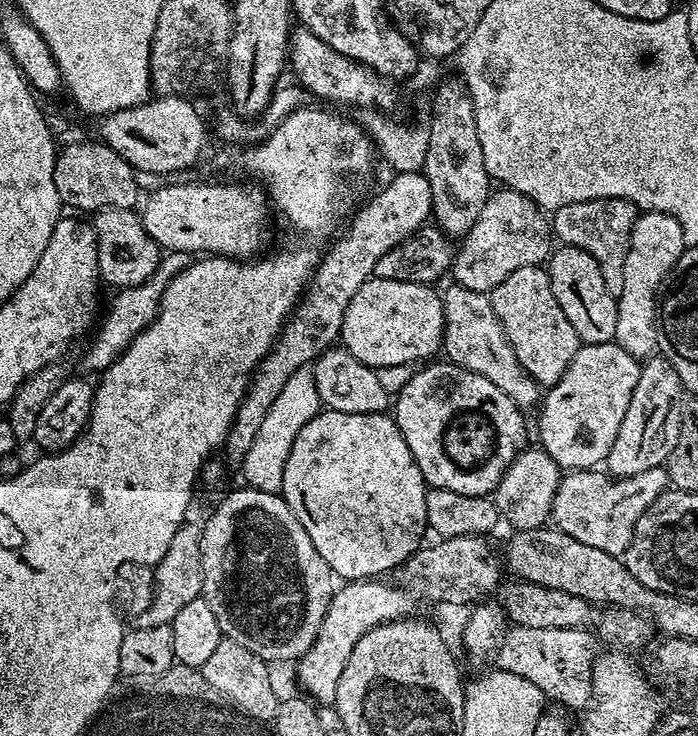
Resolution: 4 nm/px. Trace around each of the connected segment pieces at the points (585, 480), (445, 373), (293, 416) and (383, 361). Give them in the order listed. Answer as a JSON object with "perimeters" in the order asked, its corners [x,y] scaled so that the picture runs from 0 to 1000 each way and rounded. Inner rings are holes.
{"perimeters":[[[[956,635],[920,639],[920,644],[878,649],[860,639],[819,639],[804,651],[791,683],[789,711],[802,723],[851,742],[851,747],[868,747],[868,753],[893,757],[905,739],[908,715],[923,694],[958,662]]],[[[625,492],[609,493],[603,505],[593,507],[574,524],[569,538],[566,534],[564,569],[576,584],[576,595],[582,595],[582,606],[587,606],[587,617],[593,617],[599,639],[605,639],[609,658],[633,666],[650,666],[650,671],[699,674],[709,670],[719,644],[725,644],[739,618],[752,607],[751,596],[756,592],[756,582],[751,577],[752,561],[731,546],[713,524],[708,524],[702,514],[691,514],[691,508],[679,508],[646,492],[619,493]]],[[[441,497],[428,500],[421,508],[415,508],[415,514],[400,531],[398,541],[393,541],[387,557],[381,557],[375,579],[370,579],[370,590],[364,590],[364,601],[358,601],[358,611],[352,611],[347,622],[348,656],[370,666],[401,668],[404,644],[410,639],[410,622],[415,622],[415,606],[421,606],[427,584],[433,584],[433,579],[438,579],[438,573],[444,573],[444,568],[450,568],[460,558],[458,537],[450,519],[447,500]]],[[[537,378],[524,382],[524,385],[513,394],[513,399],[507,399],[507,405],[501,405],[501,416],[496,416],[496,432],[490,438],[490,448],[487,450],[487,462],[491,471],[499,474],[501,481],[507,481],[507,486],[513,486],[513,492],[519,492],[524,497],[540,503],[552,503],[550,500],[567,500],[572,495],[590,495],[595,489],[600,492],[612,490],[623,478],[632,477],[636,465],[636,409],[629,395],[623,397],[623,390],[610,386],[595,386],[587,382],[556,382],[540,380]]]]}

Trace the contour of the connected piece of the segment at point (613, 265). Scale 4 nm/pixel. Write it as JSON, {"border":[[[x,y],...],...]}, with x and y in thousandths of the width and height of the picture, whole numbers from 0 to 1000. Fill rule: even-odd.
{"border":[[[851,269],[840,274],[817,274],[817,280],[798,283],[788,293],[792,322],[804,333],[815,332],[851,349],[862,367],[868,394],[880,404],[888,401],[888,371],[894,367],[897,345],[903,334],[903,318],[914,292],[910,277],[891,269]]]}

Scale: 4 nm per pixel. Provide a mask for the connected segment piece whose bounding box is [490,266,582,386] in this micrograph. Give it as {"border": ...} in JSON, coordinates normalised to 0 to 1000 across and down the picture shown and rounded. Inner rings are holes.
{"border":[[[748,361],[748,367],[736,367],[725,383],[719,383],[702,398],[708,427],[713,427],[713,438],[725,448],[725,459],[736,476],[745,496],[775,524],[789,524],[811,508],[822,481],[828,481],[832,463],[817,443],[811,427],[805,427],[805,416],[799,416],[799,405],[794,405],[794,394],[788,389],[784,363]]]}

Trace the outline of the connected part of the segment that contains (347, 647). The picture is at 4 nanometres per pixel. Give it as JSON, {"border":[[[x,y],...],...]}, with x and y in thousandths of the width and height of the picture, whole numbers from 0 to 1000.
{"border":[[[539,785],[506,788],[489,792],[477,803],[476,817],[467,829],[467,837],[458,848],[458,855],[453,857],[453,865],[444,883],[430,893],[423,904],[423,908],[426,906],[426,921],[423,920],[423,923],[427,925],[428,933],[454,958],[480,958],[484,921],[490,921],[490,909],[496,905],[496,894],[501,894],[501,883],[507,883],[507,872],[513,872],[513,867],[519,867],[519,861],[524,861],[536,851],[552,848],[554,842],[576,842],[592,836],[592,811],[560,791],[544,792],[550,791]]]}

